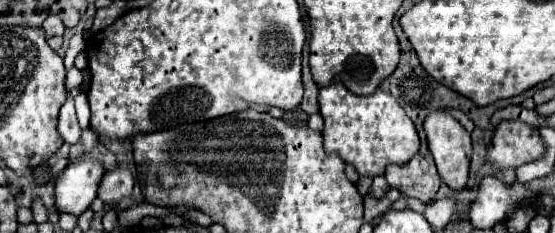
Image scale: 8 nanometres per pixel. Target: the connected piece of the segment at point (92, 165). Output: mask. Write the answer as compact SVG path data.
M98 159L68 163L56 179L56 209L80 215L98 193L106 169Z

